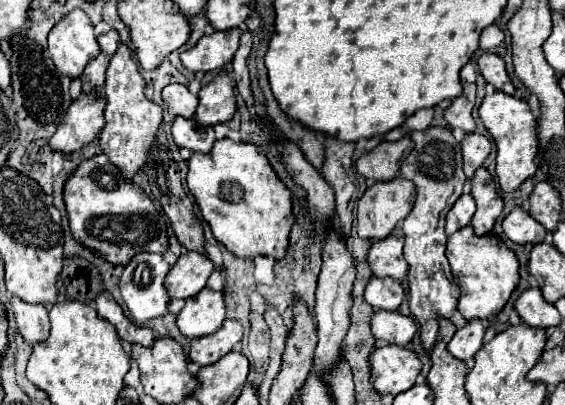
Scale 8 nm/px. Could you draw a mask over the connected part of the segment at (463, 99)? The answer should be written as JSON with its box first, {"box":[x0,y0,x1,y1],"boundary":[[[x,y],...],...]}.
{"box":[444,84,476,132],"boundary":[[[466,84],[464,92],[452,100],[450,108],[444,112],[444,118],[450,128],[462,128],[464,132],[474,132],[476,124],[472,120],[472,108],[474,108],[474,96],[476,96],[476,86]]]}

